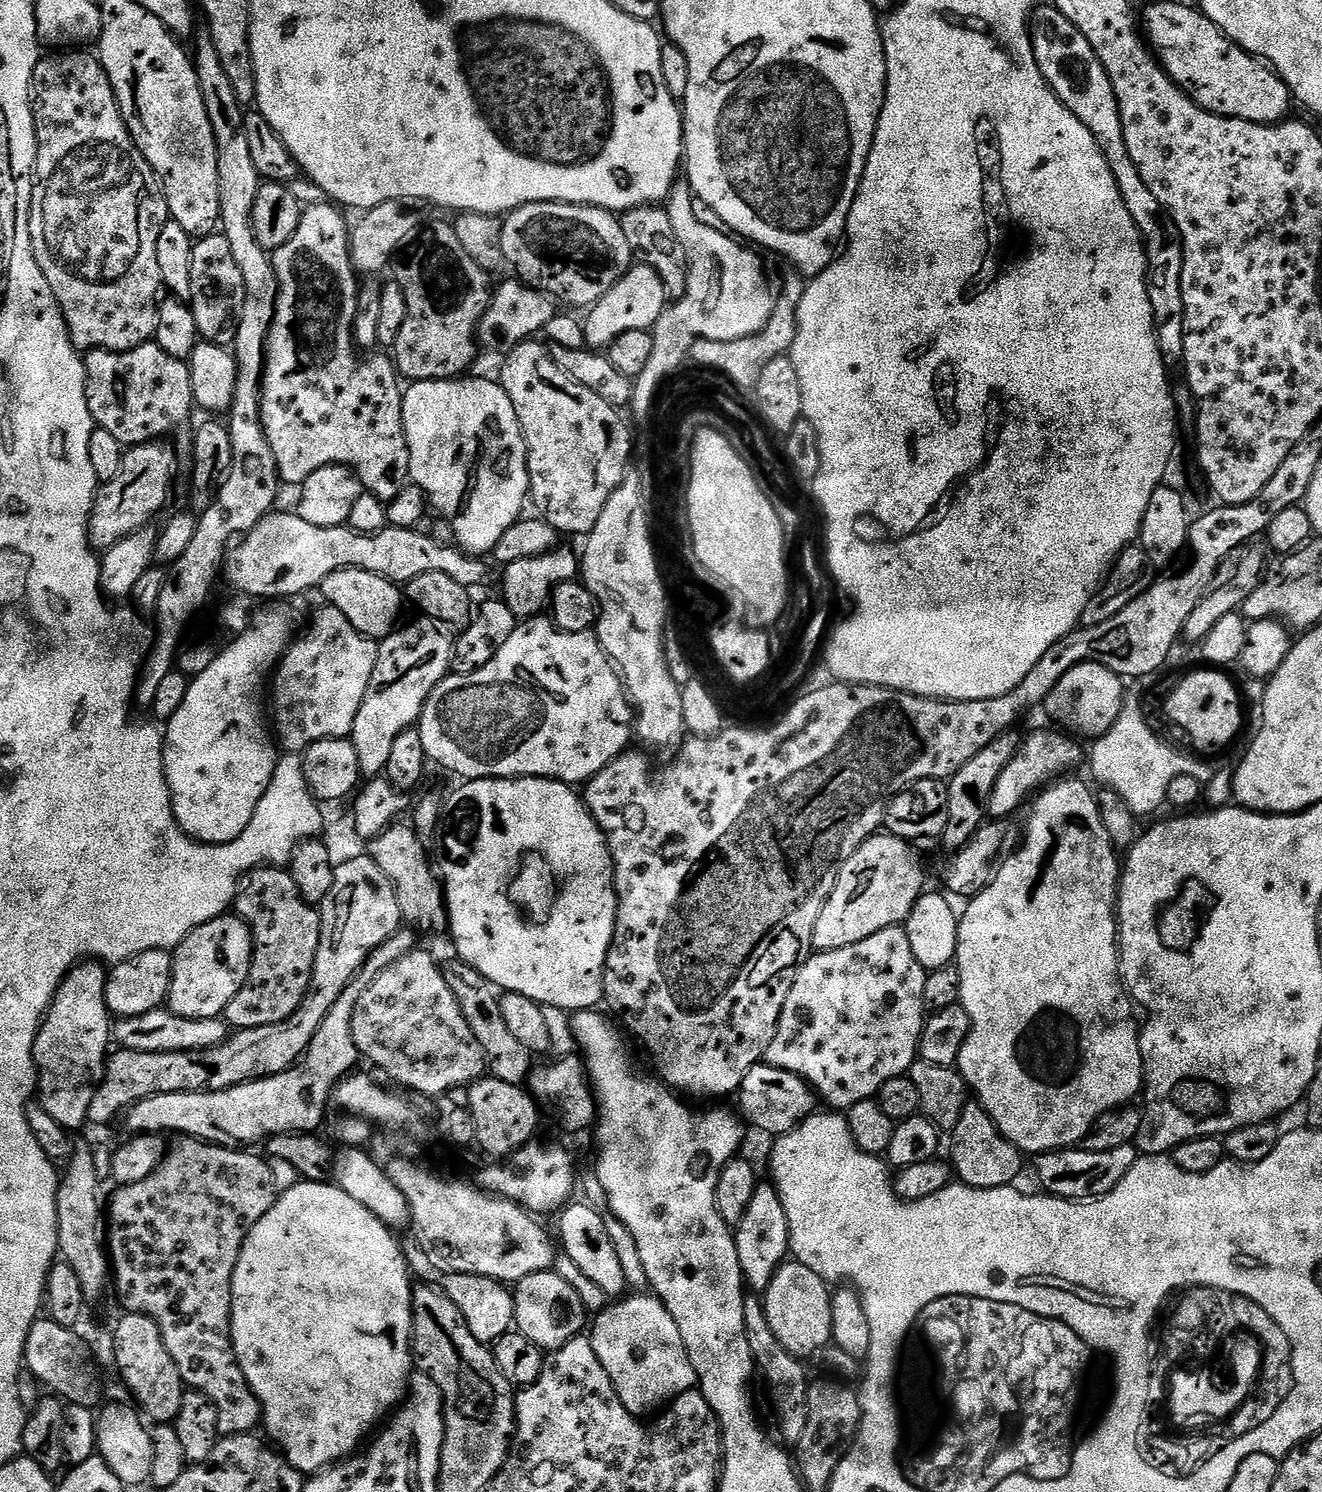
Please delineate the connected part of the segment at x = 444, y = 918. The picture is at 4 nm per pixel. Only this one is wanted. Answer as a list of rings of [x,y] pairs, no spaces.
[[[397,822],[375,836],[367,845],[366,852],[374,862],[378,862],[378,870],[382,870],[386,878],[390,878],[398,894],[401,917],[407,923],[409,920],[413,924],[409,925],[421,933],[424,931],[444,934],[448,932],[448,906],[444,902],[442,881],[434,871],[429,849],[427,852],[422,843],[424,842],[411,823]]]

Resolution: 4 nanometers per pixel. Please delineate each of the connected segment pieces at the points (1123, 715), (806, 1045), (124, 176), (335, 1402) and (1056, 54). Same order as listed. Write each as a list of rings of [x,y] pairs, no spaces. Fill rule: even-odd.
[[[1132,686],[1125,689],[1122,710],[1107,734],[1099,737],[1090,748],[1088,767],[1101,787],[1114,789],[1121,794],[1130,810],[1144,818],[1167,803],[1166,791],[1178,777],[1196,777],[1201,785],[1210,782],[1217,773],[1219,763],[1198,762],[1190,756],[1180,758],[1166,746],[1148,726],[1142,708],[1142,694]]]
[[[900,926],[878,930],[878,934],[870,934],[870,938],[862,938],[862,942],[854,942],[854,946],[842,946],[838,950],[829,952],[816,952],[800,965],[800,971],[796,973],[796,980],[786,998],[786,1006],[782,1006],[782,1014],[776,1024],[776,1031],[773,1032],[772,1039],[764,1045],[763,1063],[782,1070],[790,1070],[790,1074],[801,1076],[814,1089],[817,1097],[823,1103],[825,1100],[828,1103],[825,1105],[832,1110],[846,1110],[854,1106],[854,1102],[873,1099],[883,1084],[890,1082],[890,1078],[905,1075],[918,1059],[920,1034],[926,1019],[924,987],[927,977],[928,972],[918,962],[918,958],[914,958],[914,950],[910,950],[910,938],[907,931]]]
[[[56,50],[41,55],[36,63],[32,79],[32,113],[36,115],[36,171],[32,185],[32,209],[30,210],[30,238],[38,266],[54,290],[54,298],[60,304],[60,312],[68,323],[68,337],[77,350],[105,348],[107,352],[125,352],[140,344],[149,343],[156,335],[156,309],[162,292],[160,267],[158,266],[158,234],[170,219],[168,199],[164,197],[164,185],[156,171],[146,162],[142,150],[132,140],[130,130],[120,113],[116,92],[99,59],[88,50]]]
[[[301,1182],[277,1195],[272,1209],[248,1231],[248,1237],[242,1246],[242,1254],[238,1254],[238,1266],[234,1266],[232,1279],[232,1349],[248,1388],[260,1403],[262,1428],[268,1431],[267,1439],[287,1458],[290,1466],[294,1466],[301,1474],[323,1472],[333,1464],[347,1460],[361,1447],[365,1437],[405,1399],[406,1385],[414,1368],[412,1359],[414,1280],[410,1275],[410,1264],[408,1268],[407,1262],[404,1261],[404,1252],[400,1249],[399,1242],[392,1236],[395,1236],[393,1229],[387,1228],[377,1216],[370,1214],[366,1206],[354,1202],[354,1198],[350,1198],[350,1194],[336,1187],[335,1183]]]
[[[1041,6],[1032,13],[1028,21],[1028,33],[1034,46],[1034,58],[1038,62],[1038,70],[1046,78],[1046,82],[1054,90],[1054,94],[1094,134],[1106,162],[1110,166],[1110,174],[1114,174],[1114,182],[1122,194],[1122,202],[1126,210],[1130,210],[1130,218],[1134,220],[1134,226],[1140,235],[1140,241],[1144,247],[1144,264],[1148,268],[1144,277],[1146,278],[1146,298],[1150,298],[1150,310],[1152,311],[1152,331],[1156,334],[1156,344],[1160,348],[1160,353],[1165,365],[1179,365],[1184,359],[1184,307],[1182,306],[1182,266],[1184,265],[1184,250],[1179,239],[1168,237],[1168,232],[1164,229],[1165,217],[1158,198],[1150,194],[1146,184],[1142,182],[1142,176],[1138,174],[1138,168],[1134,166],[1134,160],[1130,158],[1130,152],[1126,150],[1126,140],[1122,130],[1122,116],[1120,114],[1120,103],[1118,98],[1114,98],[1114,86],[1098,58],[1094,54],[1094,46],[1086,42],[1086,34],[1066,18],[1057,8],[1051,6]]]

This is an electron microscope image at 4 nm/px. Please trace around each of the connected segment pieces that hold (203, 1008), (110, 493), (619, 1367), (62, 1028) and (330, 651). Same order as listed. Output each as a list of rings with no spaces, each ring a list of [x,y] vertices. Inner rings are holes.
[[[235,914],[198,926],[172,952],[172,985],[167,1009],[182,1018],[223,1017],[230,998],[242,990],[252,965],[252,929]]]
[[[153,442],[129,447],[122,458],[122,470],[99,485],[88,519],[88,542],[93,549],[105,550],[120,539],[153,523],[168,500],[172,475],[176,472],[176,452],[168,442]]]
[[[655,1294],[629,1295],[625,1300],[620,1300],[617,1304],[609,1303],[606,1308],[595,1313],[593,1320],[596,1321],[593,1324],[591,1321],[590,1324],[590,1339],[594,1354],[598,1358],[598,1362],[602,1362],[602,1370],[606,1370],[622,1406],[626,1406],[626,1410],[633,1416],[644,1418],[663,1409],[682,1393],[693,1391],[697,1387],[698,1381],[686,1346],[682,1342],[678,1322],[674,1322],[674,1318],[670,1318],[670,1310],[666,1310],[666,1306]]]
[[[85,960],[71,968],[58,986],[32,1047],[38,1102],[46,1114],[50,1114],[50,1118],[66,1130],[89,1123],[90,1102],[94,1102],[94,1094],[100,1086],[104,1065],[110,1055],[108,1044],[113,1043],[113,1021],[104,997],[107,981],[105,965],[95,960]]]
[[[323,607],[313,614],[312,625],[305,630],[304,637],[301,640],[300,637],[293,639],[288,645],[280,663],[276,665],[274,679],[270,684],[270,712],[276,715],[274,732],[279,747],[288,754],[303,753],[314,742],[322,742],[326,738],[343,740],[351,737],[354,718],[358,718],[358,710],[362,710],[362,698],[366,698],[370,678],[374,678],[374,666],[378,666],[379,643],[354,630],[350,618],[346,618],[342,610]]]

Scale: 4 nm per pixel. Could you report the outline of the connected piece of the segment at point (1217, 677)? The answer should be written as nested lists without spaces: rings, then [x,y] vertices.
[[[1220,670],[1192,672],[1168,696],[1164,708],[1168,716],[1192,739],[1192,744],[1202,751],[1224,748],[1240,732],[1240,704],[1242,696],[1237,685]]]

